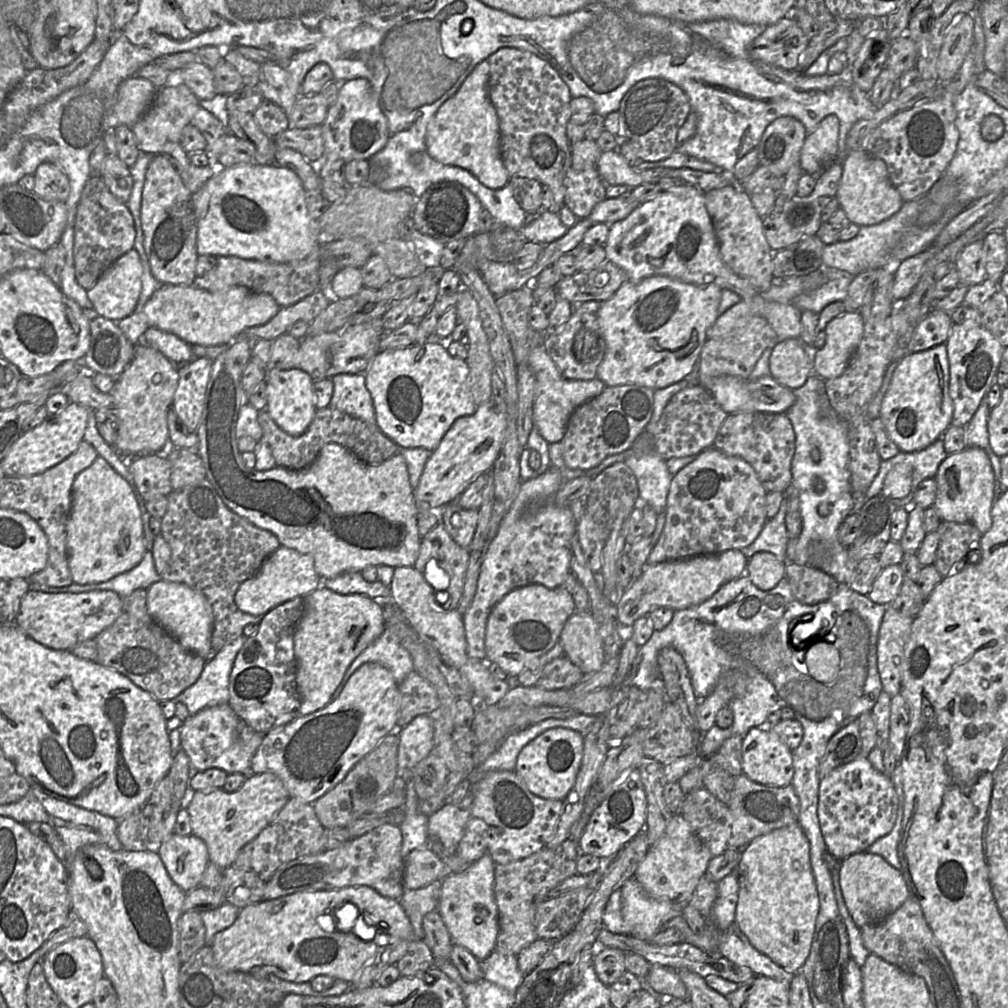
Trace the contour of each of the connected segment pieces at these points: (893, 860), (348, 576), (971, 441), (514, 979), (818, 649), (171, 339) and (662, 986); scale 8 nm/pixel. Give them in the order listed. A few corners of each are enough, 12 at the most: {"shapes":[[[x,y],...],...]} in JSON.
{"shapes":[[[902,767],[895,768],[892,782],[898,796],[895,824],[888,834],[866,850],[880,855],[901,871],[899,842],[902,837]],[[346,572],[322,585],[341,595],[372,599],[391,595],[381,581],[368,582],[361,572]],[[984,397],[965,428],[966,447],[983,449],[1001,495],[1001,458],[989,443],[990,411]],[[496,949],[481,961],[483,978],[516,993],[525,978],[517,956]],[[830,643],[812,644],[805,661],[821,683],[833,681],[839,655]],[[156,327],[141,342],[174,364],[194,359],[191,344]],[[652,964],[644,985],[662,998],[688,1001],[676,971]]]}

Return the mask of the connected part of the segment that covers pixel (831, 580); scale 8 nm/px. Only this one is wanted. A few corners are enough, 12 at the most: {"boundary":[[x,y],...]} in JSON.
{"boundary":[[786,561],[795,599],[806,605],[828,600],[840,587],[834,577]]}

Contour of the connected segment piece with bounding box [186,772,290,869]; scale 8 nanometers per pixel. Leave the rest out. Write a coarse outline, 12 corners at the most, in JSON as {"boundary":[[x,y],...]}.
{"boundary":[[273,773],[195,791],[192,834],[233,865],[290,800]]}

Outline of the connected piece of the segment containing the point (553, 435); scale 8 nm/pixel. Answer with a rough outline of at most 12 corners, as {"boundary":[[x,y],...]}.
{"boundary":[[544,347],[528,362],[536,378],[534,425],[559,443],[576,408],[606,386],[565,379]]}

